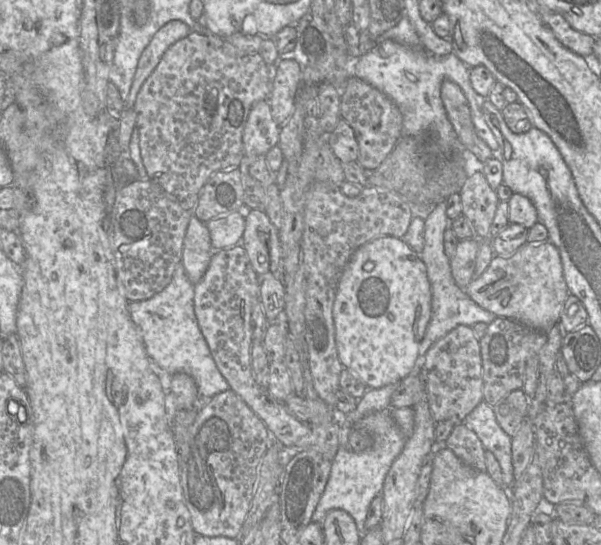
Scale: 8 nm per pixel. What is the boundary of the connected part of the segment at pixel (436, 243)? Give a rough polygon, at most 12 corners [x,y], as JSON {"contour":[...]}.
{"contour":[[446,202],[424,219],[432,313],[419,356],[458,325],[490,324],[494,313],[455,282],[444,250]]}

